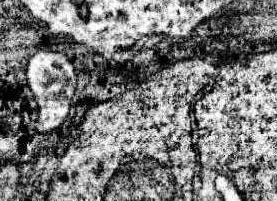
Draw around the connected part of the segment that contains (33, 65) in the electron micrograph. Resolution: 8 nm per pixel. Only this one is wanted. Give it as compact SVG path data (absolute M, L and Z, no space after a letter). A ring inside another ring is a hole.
M37 51L27 63L27 85L37 99L39 119L37 119L35 129L39 133L51 133L53 129L59 129L61 123L65 121L65 117L69 115L71 97L73 97L73 91L77 85L77 73L75 73L75 67L71 65L71 61L67 59L67 55L53 53L53 51Z

